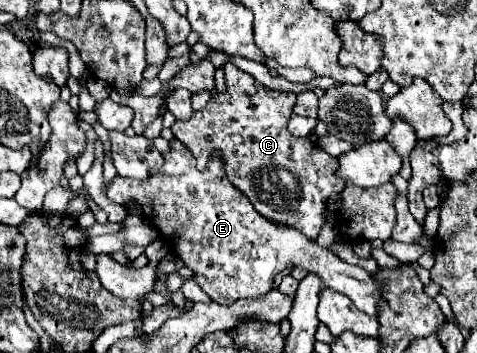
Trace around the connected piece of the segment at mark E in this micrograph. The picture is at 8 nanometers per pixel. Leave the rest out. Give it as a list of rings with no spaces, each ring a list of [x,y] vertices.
[[[173,140],[169,142],[169,152],[163,154],[163,168],[159,174],[153,174],[151,178],[139,182],[133,178],[115,176],[107,186],[107,198],[121,206],[133,206],[137,208],[143,218],[147,218],[163,236],[163,240],[173,248],[173,254],[193,272],[193,280],[201,286],[203,292],[207,292],[217,304],[233,304],[239,298],[257,298],[267,294],[273,288],[273,280],[279,272],[283,272],[289,266],[303,266],[305,270],[317,274],[325,288],[337,290],[353,300],[359,310],[369,314],[371,318],[379,316],[379,302],[381,302],[381,282],[363,270],[361,266],[347,264],[339,260],[333,252],[327,248],[321,248],[315,240],[305,238],[295,230],[293,226],[279,226],[277,222],[271,222],[269,218],[261,218],[257,210],[253,210],[251,202],[245,194],[241,194],[231,182],[227,180],[227,174],[223,170],[223,158],[219,150],[211,154],[211,162],[207,164],[207,170],[197,170],[195,158],[183,142]]]

